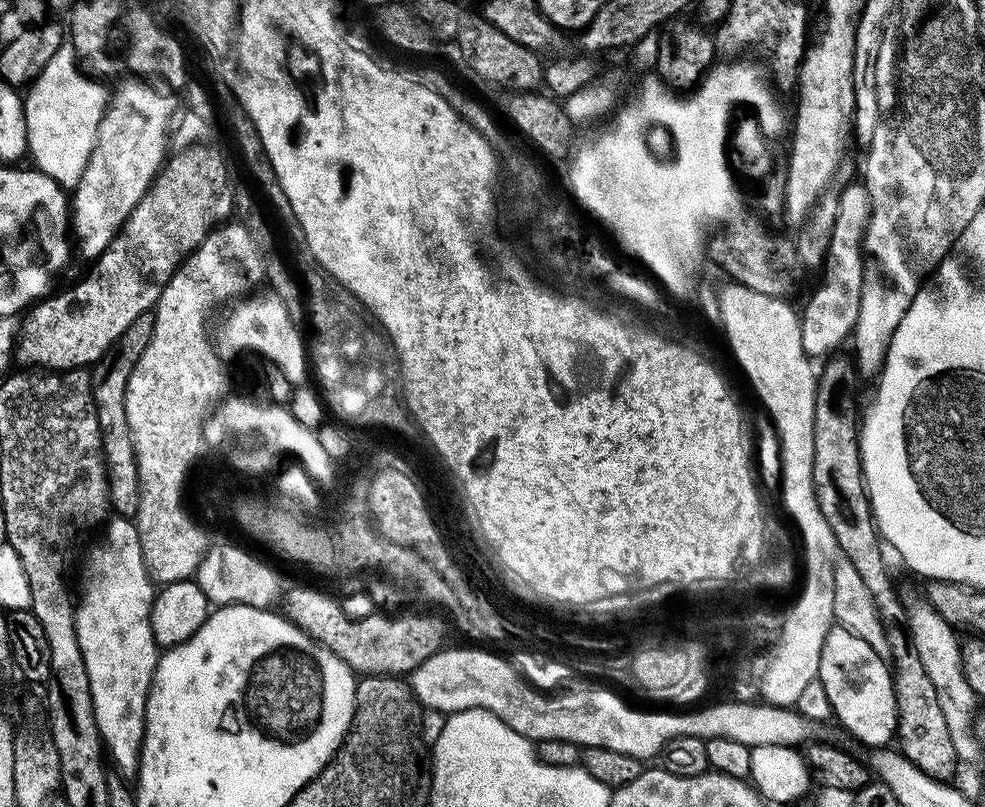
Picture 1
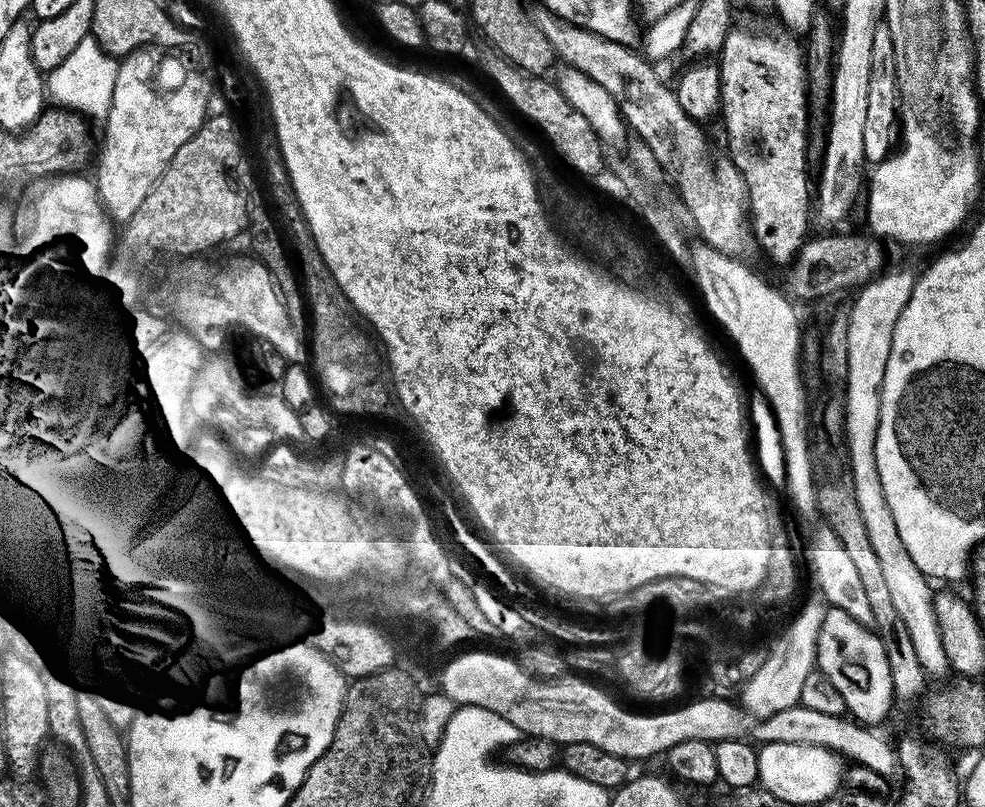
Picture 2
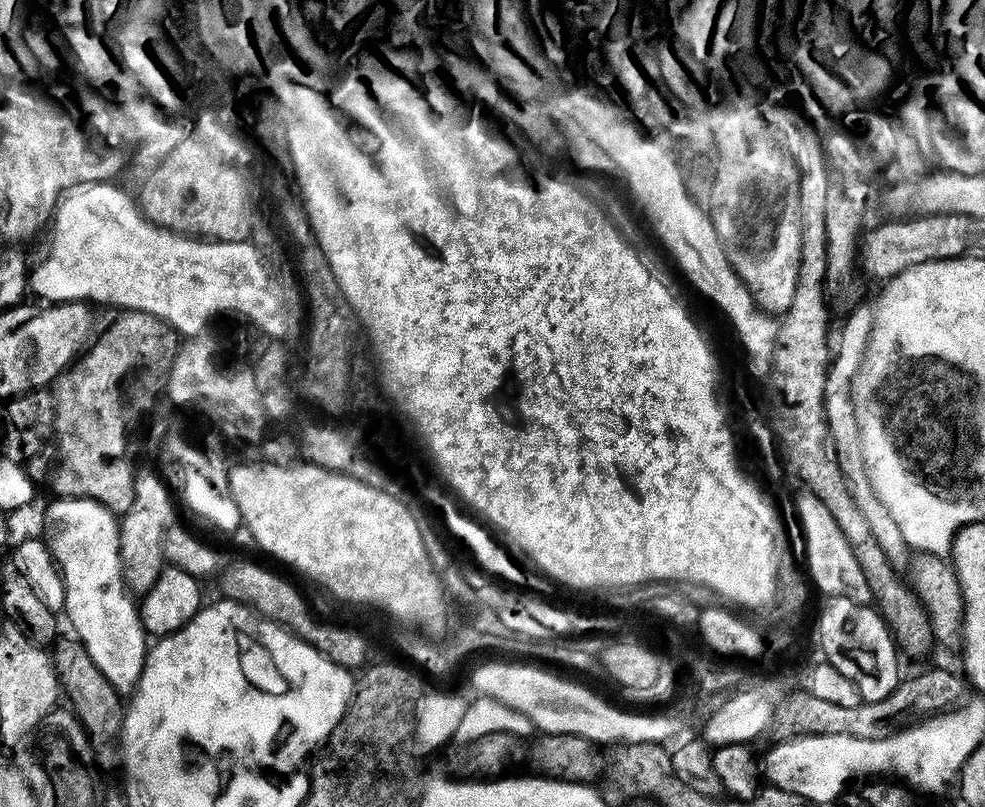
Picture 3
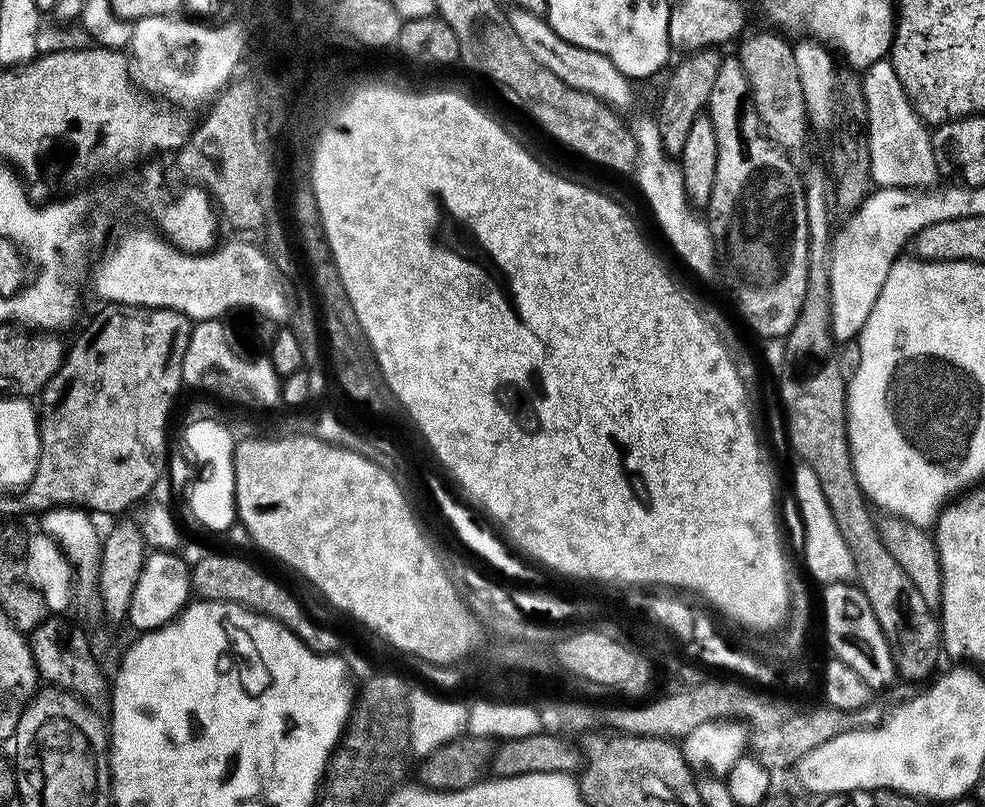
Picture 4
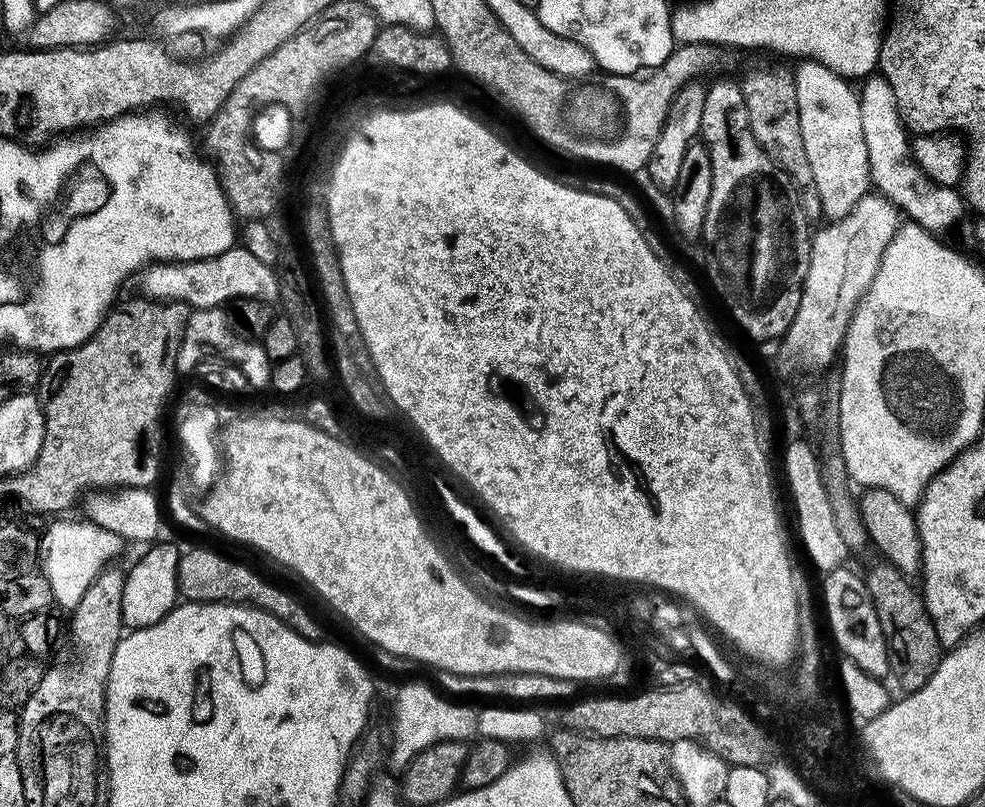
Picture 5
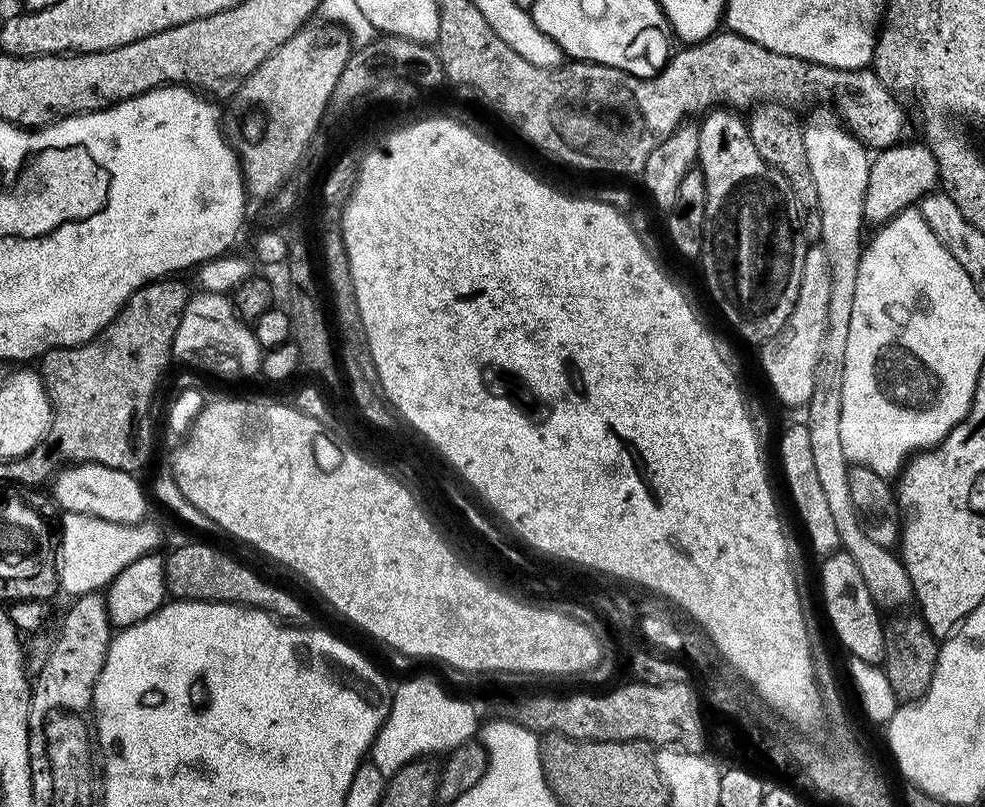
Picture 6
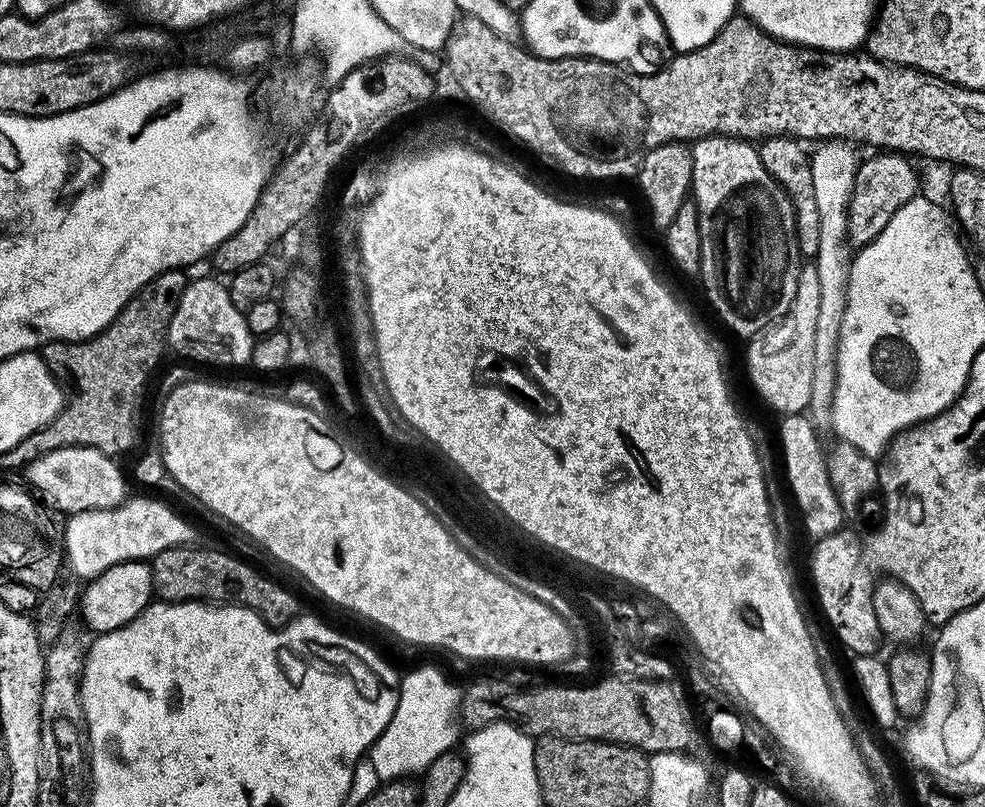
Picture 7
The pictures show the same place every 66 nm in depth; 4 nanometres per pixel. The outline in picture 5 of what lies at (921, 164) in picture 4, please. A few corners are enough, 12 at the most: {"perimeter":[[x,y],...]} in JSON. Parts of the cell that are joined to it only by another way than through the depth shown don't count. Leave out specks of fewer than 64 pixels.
{"perimeter":[[884,76],[859,93],[871,185],[935,236],[966,213],[933,182]]}

